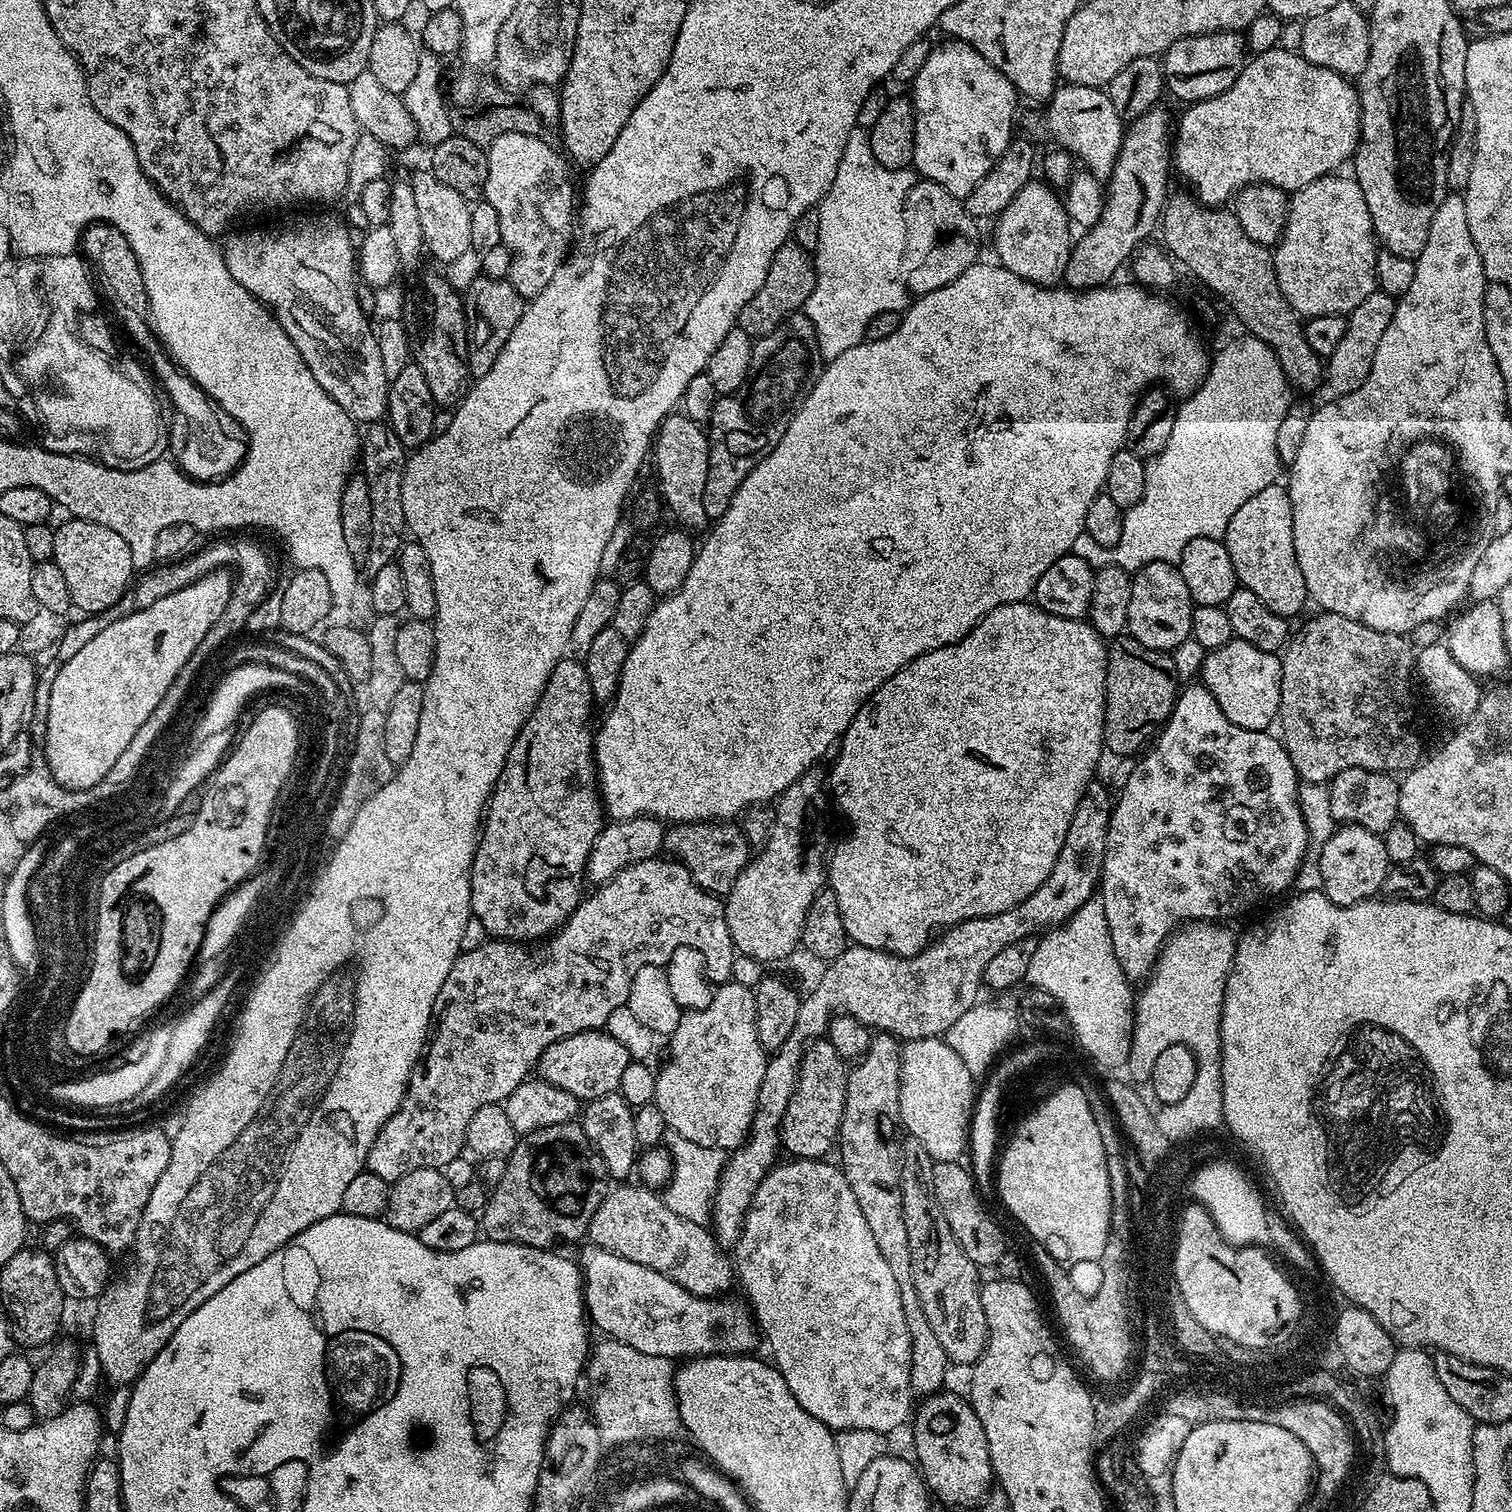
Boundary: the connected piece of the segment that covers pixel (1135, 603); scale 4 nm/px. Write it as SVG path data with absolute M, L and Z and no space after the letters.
M1150 562L1144 565L1131 577L1126 595L1129 598L1127 631L1130 633L1131 639L1147 648L1166 653L1171 653L1172 648L1178 647L1179 644L1189 643L1192 634L1190 618L1194 605L1190 598L1190 590L1186 590L1186 582L1182 582L1182 574L1176 564Z

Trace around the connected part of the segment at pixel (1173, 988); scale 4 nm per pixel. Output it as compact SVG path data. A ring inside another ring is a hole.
M1188 922L1177 927L1160 949L1156 967L1143 985L1144 993L1134 1000L1132 1050L1126 1065L1133 1081L1151 1081L1158 1057L1170 1046L1181 1044L1195 1054L1196 1064L1204 1064L1204 1084L1212 1084L1212 1092L1224 1092L1220 1077L1221 1013L1237 941L1224 928L1216 922Z

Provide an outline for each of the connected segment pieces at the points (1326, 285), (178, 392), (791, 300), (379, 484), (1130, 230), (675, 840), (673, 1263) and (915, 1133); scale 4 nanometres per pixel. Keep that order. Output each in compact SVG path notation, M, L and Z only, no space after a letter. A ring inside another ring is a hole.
M1329 174L1319 176L1314 182L1295 189L1288 197L1288 217L1284 223L1284 232L1275 245L1272 257L1276 267L1278 286L1290 302L1297 316L1311 318L1313 316L1347 317L1372 292L1377 291L1376 254L1378 241L1372 229L1372 215L1366 206L1366 198L1360 189L1360 183L1351 175Z
M170 362L159 369L158 375L161 386L168 391L168 396L172 399L173 406L180 411L177 412L179 419L192 424L192 444L188 444L188 456L184 456L183 464L188 464L188 469L183 471L184 475L197 482L212 482L235 472L248 454L244 429L239 426L234 427L232 417L175 363Z
M794 242L784 244L778 250L778 254L774 254L774 262L770 262L766 282L762 282L758 294L754 294L754 298L750 298L750 302L742 306L738 326L747 336L753 338L770 334L780 327L787 316L799 313L803 309L815 285L816 266L813 253Z
M372 422L363 429L360 442L360 467L362 475L369 486L370 502L372 506L372 526L369 552L364 563L367 575L377 573L383 566L393 563L403 547L405 511L402 508L401 482L403 467L407 463L407 451L402 446L398 434L394 434L392 425L387 422Z
M1164 106L1150 109L1127 125L1112 176L1106 181L1103 215L1085 235L1088 237L1073 247L1062 277L1065 285L1084 286L1089 282L1111 281L1108 279L1112 272L1118 271L1123 264L1125 267L1129 257L1151 237L1148 235L1155 228L1157 231L1170 195L1168 168L1170 172L1174 164L1174 144L1170 139L1173 128L1173 117L1172 120L1168 117Z
M697 822L676 824L666 832L666 848L673 857L679 858L690 870L700 888L713 894L732 891L738 874L750 859L750 847L741 825L736 822Z
M616 1186L594 1214L587 1239L630 1262L653 1268L672 1279L689 1296L720 1298L734 1280L734 1260L723 1256L721 1245L705 1225L692 1224L670 1210L663 1199L647 1186Z
M933 1038L931 1040L909 1040L902 1048L902 1079L900 1081L900 1119L903 1127L906 1129L907 1135L912 1136L929 1152L933 1157L933 1161L955 1160L961 1159L960 1155L969 1151L969 1124L972 1120L973 1104L976 1101L977 1085L974 1084L974 1077L970 1069L962 1062L962 1058L958 1058L958 1054L954 1054L954 1050L950 1050L950 1046L944 1043L943 1039Z

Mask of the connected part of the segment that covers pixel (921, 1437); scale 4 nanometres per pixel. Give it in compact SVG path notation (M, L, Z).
M941 1390L927 1397L921 1403L924 1405L915 1409L916 1429L912 1432L912 1440L916 1443L915 1459L937 1501L940 1499L944 1504L976 1504L984 1495L984 1499L989 1495L993 1487L991 1484L994 1484L986 1430L982 1430L982 1422L971 1403L965 1397L963 1400L948 1391Z

